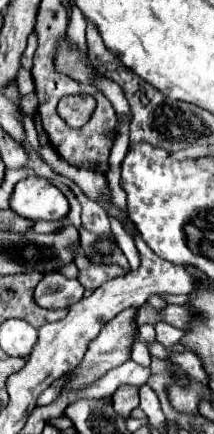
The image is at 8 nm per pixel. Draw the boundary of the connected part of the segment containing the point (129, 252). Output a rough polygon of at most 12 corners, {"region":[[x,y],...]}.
{"region":[[116,219],[112,233],[118,239],[120,251],[126,255],[130,269],[140,265],[138,249],[132,237]]}

